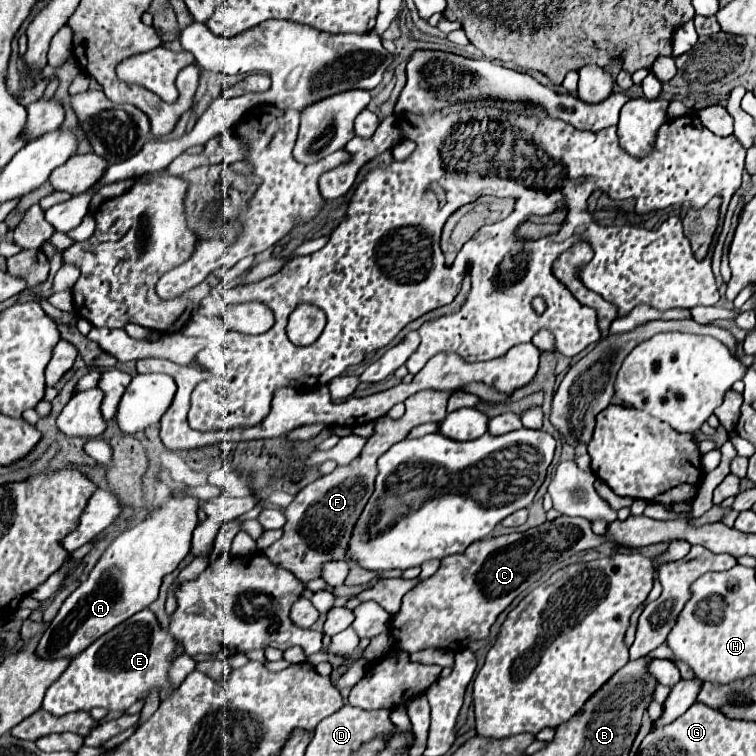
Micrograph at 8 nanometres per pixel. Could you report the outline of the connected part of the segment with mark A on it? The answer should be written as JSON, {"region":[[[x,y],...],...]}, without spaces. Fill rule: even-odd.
{"region":[[[168,499],[146,521],[126,529],[104,551],[88,579],[62,603],[58,615],[44,631],[36,655],[40,659],[74,659],[98,637],[146,609],[158,597],[162,577],[172,573],[190,551],[192,531],[198,525],[198,499]]]}

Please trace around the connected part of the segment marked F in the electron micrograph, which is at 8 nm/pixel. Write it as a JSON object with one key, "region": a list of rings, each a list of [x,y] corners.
{"region":[[[422,391],[412,395],[406,401],[406,413],[400,419],[380,417],[374,421],[374,433],[364,445],[358,459],[354,459],[346,467],[336,467],[332,473],[322,475],[314,483],[300,489],[294,497],[294,501],[284,509],[286,525],[284,535],[276,543],[272,543],[264,553],[284,569],[292,571],[298,579],[304,583],[314,581],[322,577],[322,567],[330,561],[350,561],[348,559],[348,543],[352,529],[368,503],[372,491],[374,491],[374,479],[376,479],[376,461],[378,457],[390,449],[390,445],[398,443],[408,435],[412,427],[418,427],[422,423],[438,423],[446,417],[446,397],[450,393],[442,391]]]}

